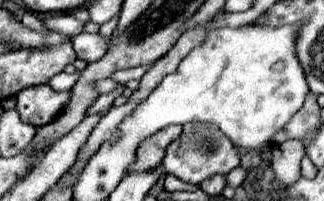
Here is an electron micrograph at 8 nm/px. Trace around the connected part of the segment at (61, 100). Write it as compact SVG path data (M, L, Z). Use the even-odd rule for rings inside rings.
M30 86L16 94L20 118L32 126L44 126L58 118L70 100L70 92L54 92L50 86Z

